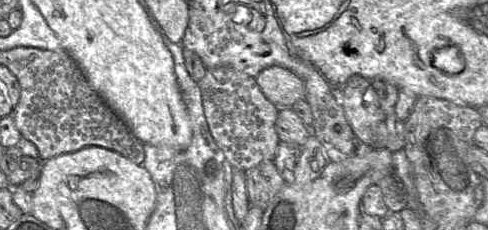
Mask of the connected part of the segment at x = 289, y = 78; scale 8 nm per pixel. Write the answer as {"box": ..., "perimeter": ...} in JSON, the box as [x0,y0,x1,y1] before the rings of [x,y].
{"box":[256,67,305,110],"perimeter":[[[267,67],[257,75],[256,81],[265,97],[278,110],[292,108],[295,102],[305,99],[304,82],[287,68]]]}

